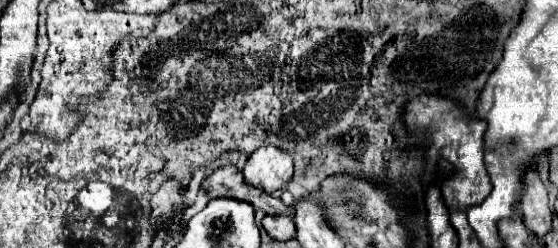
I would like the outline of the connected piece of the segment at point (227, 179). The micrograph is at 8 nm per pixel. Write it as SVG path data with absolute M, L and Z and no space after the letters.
M233 164L217 168L211 176L207 176L201 182L199 194L193 202L193 206L187 212L187 218L195 216L197 212L201 212L207 202L211 198L217 196L229 196L229 198L237 198L237 200L245 200L249 204L253 204L255 208L261 208L265 214L277 216L277 214L285 214L285 216L293 216L293 208L295 206L285 206L283 202L273 202L271 194L265 194L265 190L257 190L255 186L249 186L241 174L241 170Z

